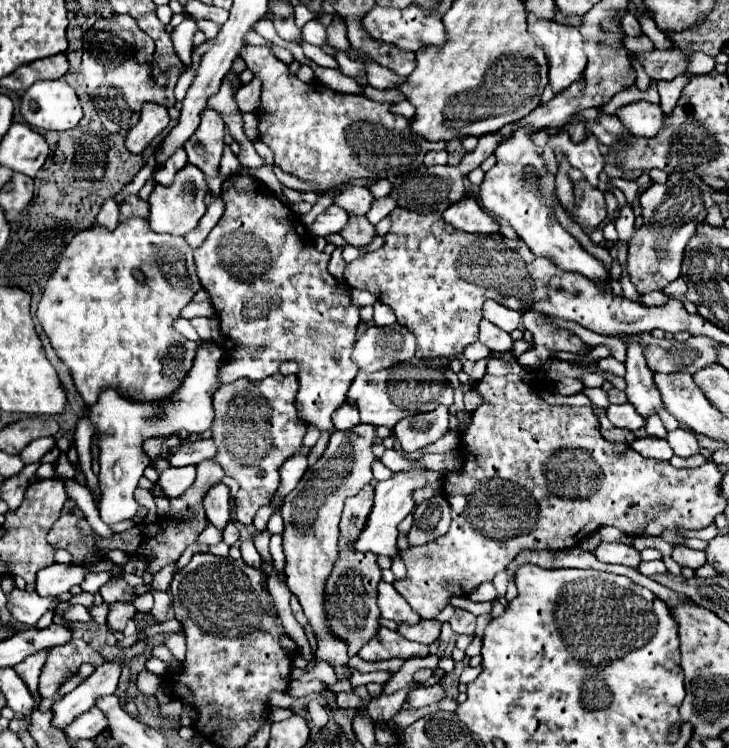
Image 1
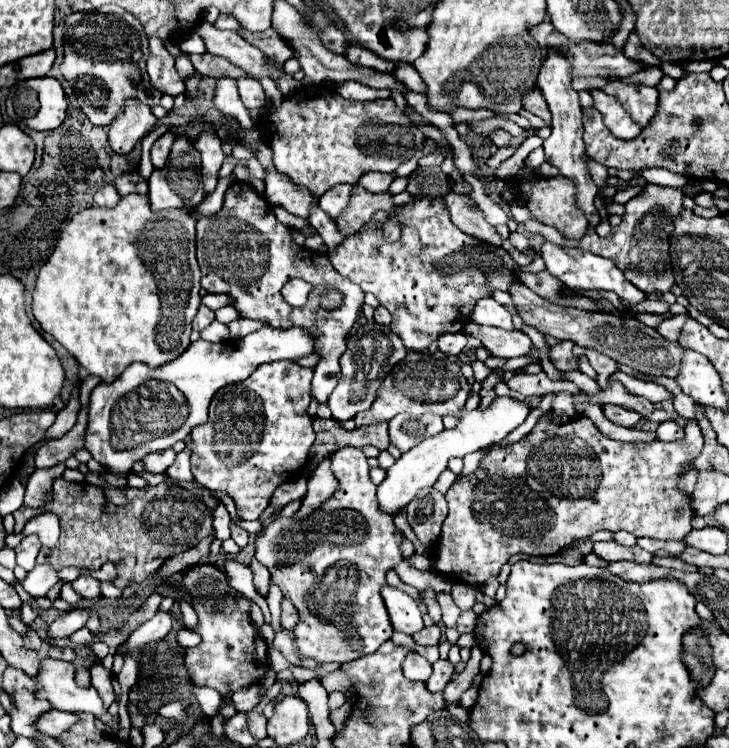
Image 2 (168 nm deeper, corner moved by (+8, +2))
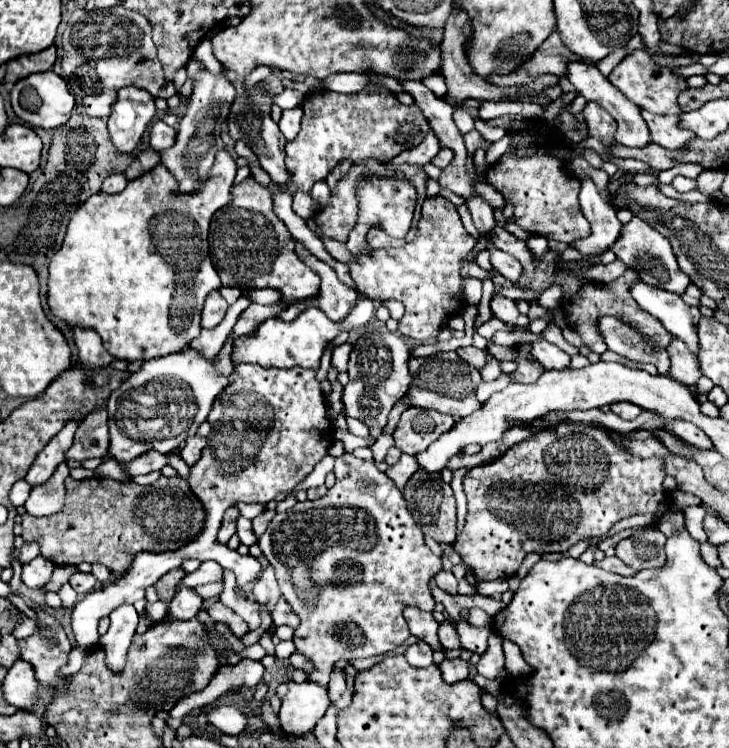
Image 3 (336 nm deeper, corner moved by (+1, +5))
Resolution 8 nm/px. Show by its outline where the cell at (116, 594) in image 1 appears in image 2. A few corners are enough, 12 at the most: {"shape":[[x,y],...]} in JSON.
{"shape":[[79,576],[71,582],[73,590],[83,598],[99,596],[99,580]]}

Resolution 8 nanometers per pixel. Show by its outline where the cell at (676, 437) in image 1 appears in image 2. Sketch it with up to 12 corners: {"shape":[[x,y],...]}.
{"shape":[[661,422],[657,438],[675,442],[683,438],[683,428],[677,422]]}

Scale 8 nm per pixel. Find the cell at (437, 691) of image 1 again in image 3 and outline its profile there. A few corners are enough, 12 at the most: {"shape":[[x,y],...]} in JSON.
{"shape":[[444,659],[438,667],[446,683],[468,679],[468,663]]}

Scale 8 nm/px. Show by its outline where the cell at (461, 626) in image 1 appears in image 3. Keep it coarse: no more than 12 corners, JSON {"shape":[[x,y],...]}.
{"shape":[[438,571],[436,583],[456,595],[458,581],[450,571]]}

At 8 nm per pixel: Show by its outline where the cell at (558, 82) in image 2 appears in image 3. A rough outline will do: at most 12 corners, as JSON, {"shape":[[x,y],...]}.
{"shape":[[580,177],[580,207],[592,227],[574,245],[584,255],[606,251],[622,223],[594,181]]}

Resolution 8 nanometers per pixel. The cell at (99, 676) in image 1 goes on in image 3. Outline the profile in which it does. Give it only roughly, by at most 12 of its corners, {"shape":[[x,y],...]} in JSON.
{"shape":[[190,587],[174,595],[168,613],[184,621],[192,619],[202,607]]}

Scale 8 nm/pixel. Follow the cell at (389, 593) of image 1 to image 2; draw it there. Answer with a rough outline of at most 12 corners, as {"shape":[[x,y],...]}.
{"shape":[[385,586],[393,628],[413,636],[423,628],[421,612],[411,596]]}

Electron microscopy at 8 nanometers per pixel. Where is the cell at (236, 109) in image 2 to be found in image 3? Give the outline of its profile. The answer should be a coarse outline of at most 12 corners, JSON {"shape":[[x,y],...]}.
{"shape":[[211,40],[198,43],[192,58],[204,63],[214,75],[224,71],[224,65],[216,61]]}

